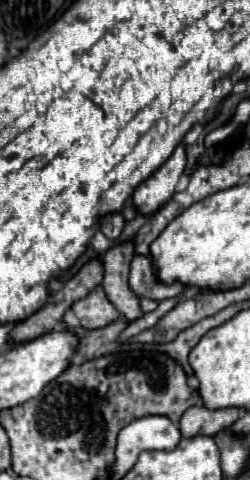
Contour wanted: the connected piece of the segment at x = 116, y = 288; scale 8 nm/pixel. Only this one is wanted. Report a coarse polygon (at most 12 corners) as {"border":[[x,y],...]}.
{"border":[[134,243],[112,245],[104,253],[102,287],[130,321],[142,315],[130,295],[128,269]]}

